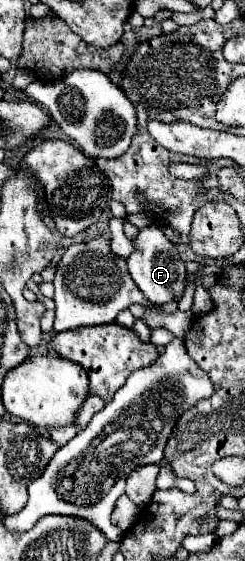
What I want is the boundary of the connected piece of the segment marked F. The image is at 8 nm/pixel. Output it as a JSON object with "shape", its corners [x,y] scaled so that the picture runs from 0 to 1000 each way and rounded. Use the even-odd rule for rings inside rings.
{"shape":[[[600,401],[567,408],[567,415],[535,426],[543,451],[518,458],[518,476],[559,504],[559,512],[584,519],[584,526],[624,537],[633,544],[665,544],[706,537],[706,529],[739,529],[755,515],[755,469],[739,458],[722,458],[714,437],[665,419],[665,412],[641,401]]]}

